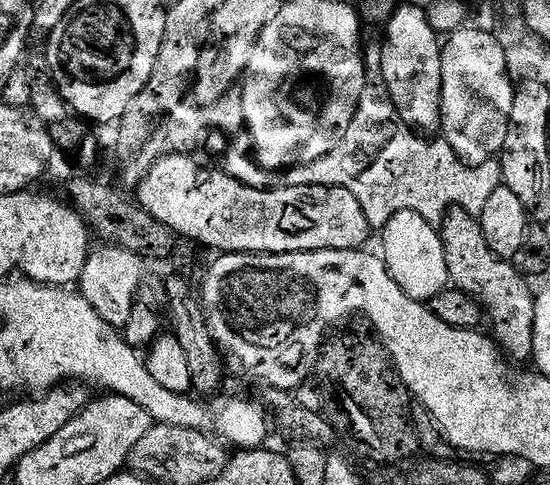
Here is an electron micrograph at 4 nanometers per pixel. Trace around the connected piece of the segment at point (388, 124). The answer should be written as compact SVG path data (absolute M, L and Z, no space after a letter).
M379 41L372 42L363 47L364 52L364 87L362 88L362 96L358 100L358 108L354 112L354 120L350 120L350 128L346 128L346 136L342 136L342 140L338 145L332 149L326 156L322 156L318 160L313 162L307 162L304 166L294 166L285 169L283 173L273 172L270 170L264 170L260 167L259 162L248 158L244 155L244 150L240 146L236 146L232 150L232 155L228 158L226 163L226 169L232 177L237 178L239 182L245 182L247 186L258 186L261 188L279 188L281 186L333 186L334 188L346 188L346 192L354 192L354 196L358 198L358 204L362 204L362 212L366 214L366 220L374 228L384 227L392 217L398 212L418 212L418 216L422 216L422 220L426 220L431 226L440 227L444 223L444 217L446 212L451 210L454 206L460 206L466 212L479 216L482 212L482 208L486 208L486 200L490 200L491 194L493 194L498 187L502 184L500 177L500 163L493 160L486 162L478 167L463 165L460 158L451 150L450 144L443 140L437 140L437 142L427 142L427 137L421 136L417 131L412 130L407 126L398 116L398 112L394 108L394 100L390 100L390 92L386 88L386 80L382 76L382 52L384 51L383 45Z

